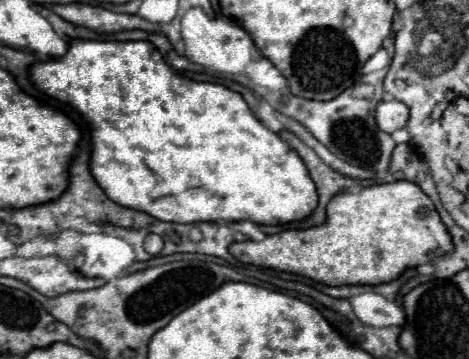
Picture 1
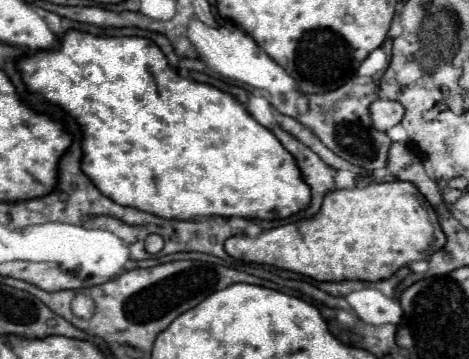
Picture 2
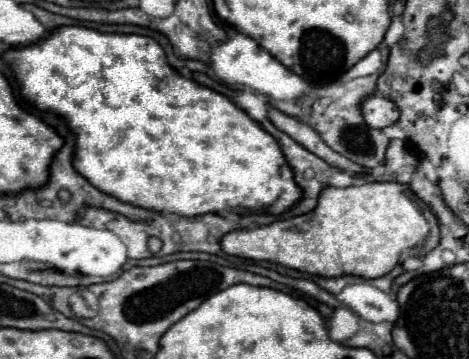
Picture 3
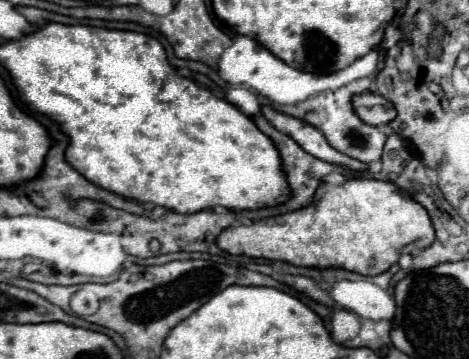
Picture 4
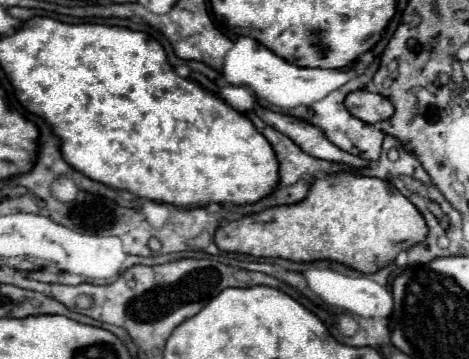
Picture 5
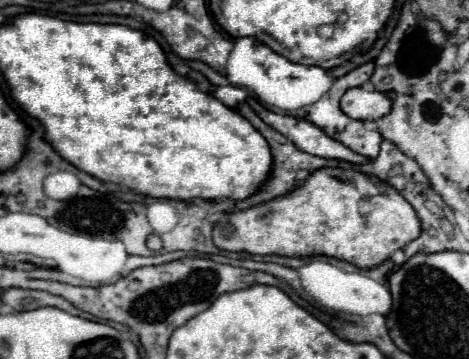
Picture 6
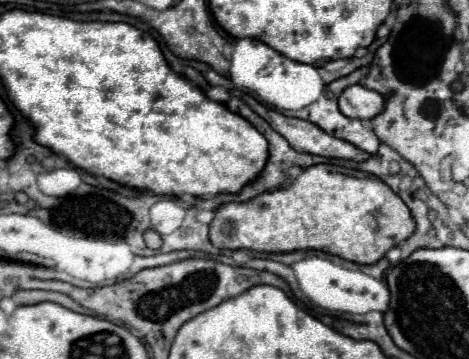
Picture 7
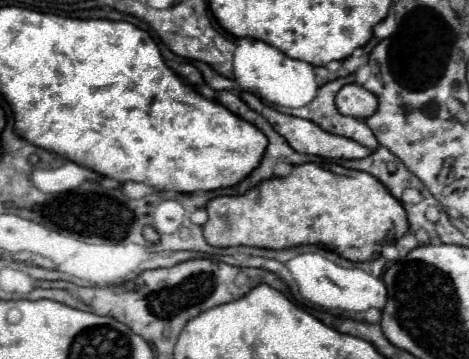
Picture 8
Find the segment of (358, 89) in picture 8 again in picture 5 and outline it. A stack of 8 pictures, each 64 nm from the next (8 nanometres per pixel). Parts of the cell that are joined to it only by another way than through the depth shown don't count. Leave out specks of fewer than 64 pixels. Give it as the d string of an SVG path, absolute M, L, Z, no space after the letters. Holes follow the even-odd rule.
M368 90L350 92L344 100L344 106L352 116L356 116L368 124L382 122L394 114L394 106L386 96L374 94Z

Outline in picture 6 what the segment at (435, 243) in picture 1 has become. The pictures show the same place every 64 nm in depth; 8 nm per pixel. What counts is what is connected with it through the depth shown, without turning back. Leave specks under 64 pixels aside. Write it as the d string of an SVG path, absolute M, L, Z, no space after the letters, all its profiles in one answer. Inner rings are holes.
M318 168L284 196L248 210L224 214L214 224L214 246L260 256L324 254L352 262L358 268L374 268L388 260L392 252L418 238L420 222L414 208L390 184L360 172L352 172L348 178L338 178L330 172L344 170Z

